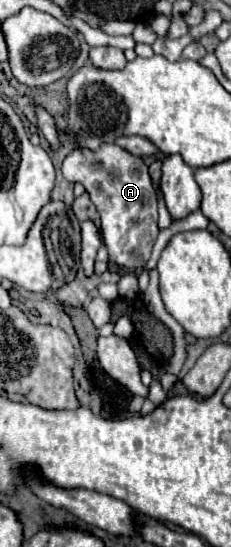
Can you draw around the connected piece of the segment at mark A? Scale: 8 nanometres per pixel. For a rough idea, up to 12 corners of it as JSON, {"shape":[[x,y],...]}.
{"shape":[[104,143],[62,163],[102,217],[110,261],[142,271],[158,237],[144,161]]}

